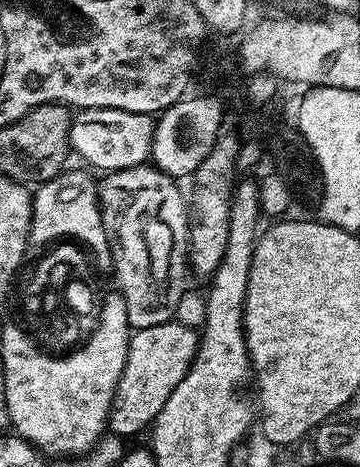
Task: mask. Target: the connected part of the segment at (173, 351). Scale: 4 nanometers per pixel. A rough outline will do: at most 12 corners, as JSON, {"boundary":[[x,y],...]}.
{"boundary":[[171,320],[133,331],[107,427],[153,425],[199,333]]}

